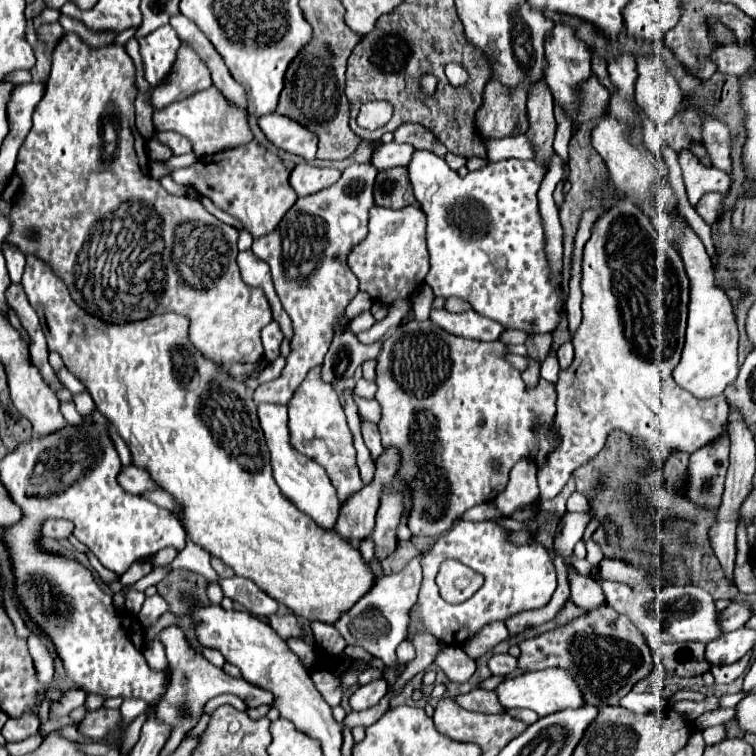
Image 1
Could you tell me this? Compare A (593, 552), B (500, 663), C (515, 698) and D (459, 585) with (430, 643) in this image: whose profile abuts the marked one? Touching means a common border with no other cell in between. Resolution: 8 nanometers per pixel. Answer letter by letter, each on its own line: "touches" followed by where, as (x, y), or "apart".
A: apart
B: apart
C: apart
D: apart

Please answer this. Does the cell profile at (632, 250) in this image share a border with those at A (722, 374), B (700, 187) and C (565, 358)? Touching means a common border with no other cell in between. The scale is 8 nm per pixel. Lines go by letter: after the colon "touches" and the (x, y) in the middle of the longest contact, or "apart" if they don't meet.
A: touches (685, 335)
B: apart
C: touches (573, 356)

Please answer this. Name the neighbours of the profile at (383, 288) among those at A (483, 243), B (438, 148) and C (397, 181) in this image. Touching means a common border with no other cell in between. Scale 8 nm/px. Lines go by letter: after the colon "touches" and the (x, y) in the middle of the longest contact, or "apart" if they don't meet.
A: touches (425, 240)
B: apart
C: touches (395, 209)

